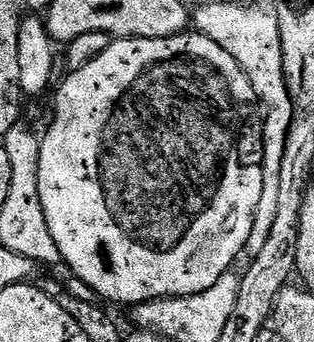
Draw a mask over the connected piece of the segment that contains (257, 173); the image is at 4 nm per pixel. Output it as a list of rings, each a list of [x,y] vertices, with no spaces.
[[[187,32],[176,36],[168,36],[167,38],[120,38],[111,41],[110,46],[104,48],[104,52],[100,52],[100,56],[96,56],[96,60],[84,64],[84,68],[79,70],[70,70],[67,75],[67,78],[59,84],[58,91],[56,91],[57,86],[53,91],[53,94],[55,93],[54,115],[50,118],[50,127],[47,128],[46,135],[44,133],[41,135],[42,147],[38,153],[40,204],[44,210],[44,220],[48,222],[48,232],[52,236],[52,240],[56,240],[56,248],[60,252],[64,266],[67,266],[88,289],[95,290],[100,297],[107,298],[110,302],[119,302],[120,305],[127,306],[127,308],[133,308],[144,302],[152,302],[158,299],[190,297],[193,294],[202,293],[206,289],[212,288],[233,267],[230,265],[238,257],[240,259],[243,257],[248,244],[248,236],[252,233],[252,220],[256,216],[256,204],[260,204],[260,192],[263,191],[260,103],[252,84],[248,80],[248,76],[244,76],[240,64],[236,64],[236,60],[232,60],[232,56],[228,56],[228,52],[224,52],[224,48],[220,48],[220,44],[216,44],[216,40],[208,40],[208,36],[197,32]]]

